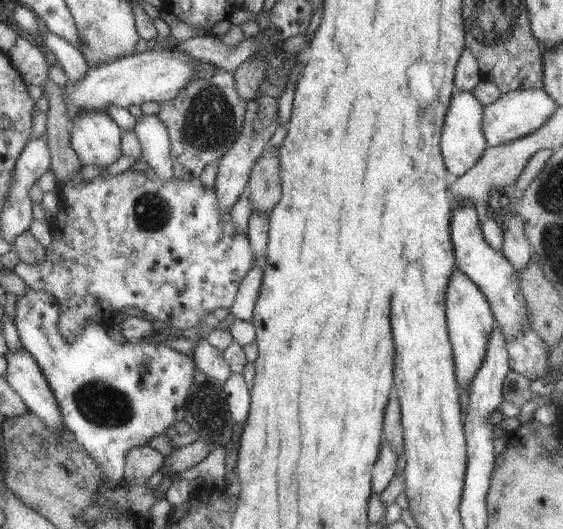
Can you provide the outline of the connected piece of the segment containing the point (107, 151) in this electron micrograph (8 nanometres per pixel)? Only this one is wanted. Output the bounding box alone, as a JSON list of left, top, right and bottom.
[72,110,123,169]

